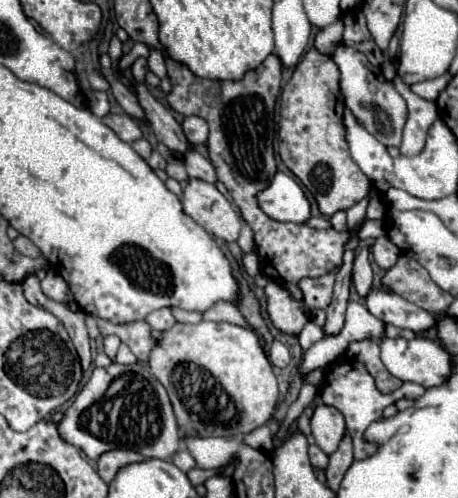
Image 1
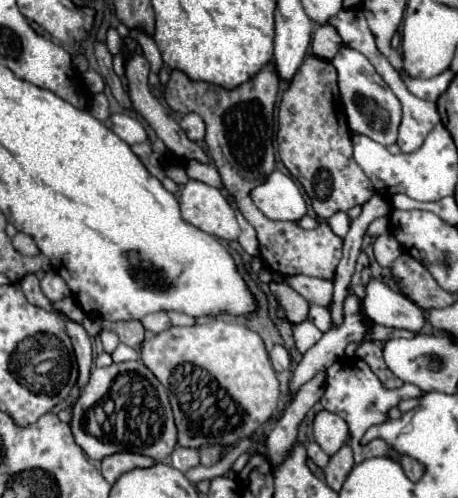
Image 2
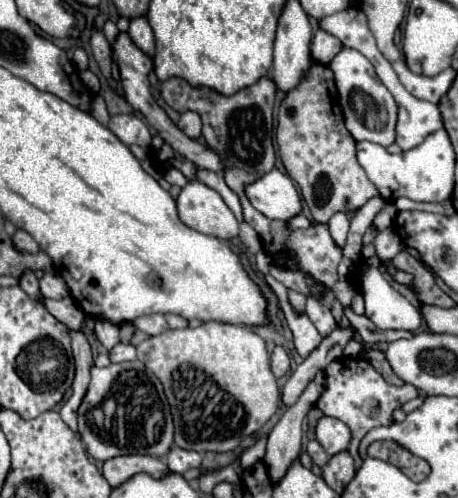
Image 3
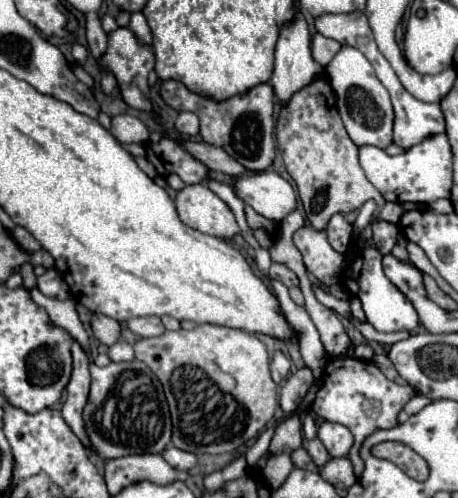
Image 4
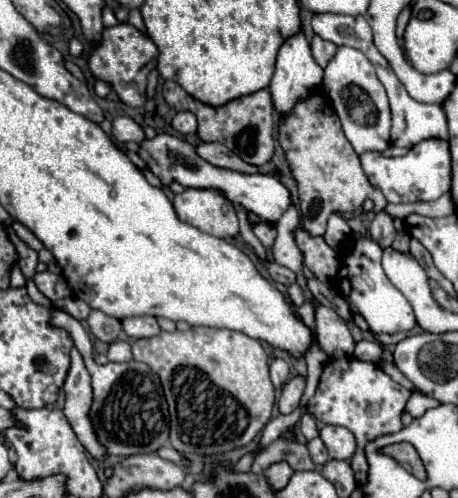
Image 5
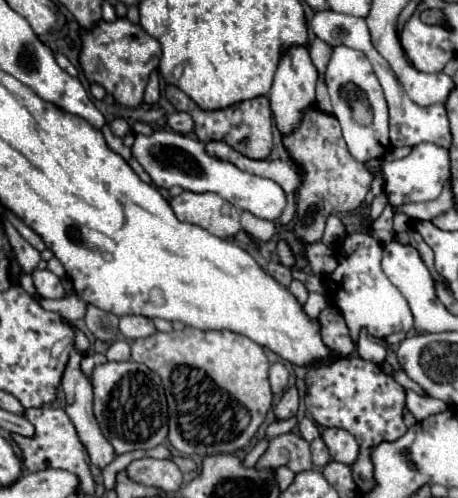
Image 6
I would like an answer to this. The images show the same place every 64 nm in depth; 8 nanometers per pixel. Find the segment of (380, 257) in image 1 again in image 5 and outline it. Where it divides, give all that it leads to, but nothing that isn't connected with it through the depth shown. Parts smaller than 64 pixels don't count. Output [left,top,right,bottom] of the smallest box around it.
[370,212,394,248]

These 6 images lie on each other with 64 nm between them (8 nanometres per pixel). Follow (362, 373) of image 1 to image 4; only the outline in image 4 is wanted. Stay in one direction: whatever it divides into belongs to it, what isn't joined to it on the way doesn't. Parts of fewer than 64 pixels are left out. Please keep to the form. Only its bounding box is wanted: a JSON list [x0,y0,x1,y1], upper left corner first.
[310,356,416,478]

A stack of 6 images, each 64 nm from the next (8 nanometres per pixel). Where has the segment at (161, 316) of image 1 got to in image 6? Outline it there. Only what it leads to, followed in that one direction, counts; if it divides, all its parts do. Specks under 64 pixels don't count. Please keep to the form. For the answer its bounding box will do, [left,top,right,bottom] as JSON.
[118,316,156,340]

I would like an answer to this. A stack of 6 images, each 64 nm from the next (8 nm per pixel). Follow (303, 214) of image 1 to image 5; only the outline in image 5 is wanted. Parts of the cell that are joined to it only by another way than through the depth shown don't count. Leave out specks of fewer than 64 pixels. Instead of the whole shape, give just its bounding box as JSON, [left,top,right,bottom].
[138,132,290,222]

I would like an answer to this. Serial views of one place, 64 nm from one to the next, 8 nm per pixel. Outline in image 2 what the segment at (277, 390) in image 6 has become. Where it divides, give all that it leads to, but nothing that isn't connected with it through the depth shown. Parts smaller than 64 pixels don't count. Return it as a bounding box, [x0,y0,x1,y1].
[270,346,290,372]

